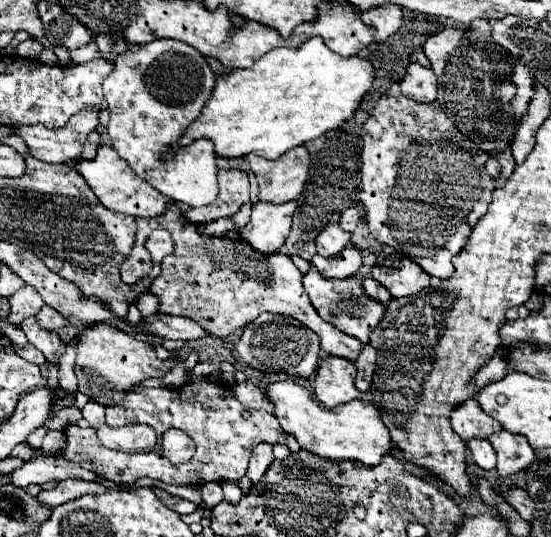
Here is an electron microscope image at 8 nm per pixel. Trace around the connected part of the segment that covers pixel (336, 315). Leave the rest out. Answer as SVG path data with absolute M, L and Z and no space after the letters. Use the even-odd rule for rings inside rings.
M311 267L309 273L303 275L303 287L305 287L305 291L307 291L307 295L309 295L315 311L325 321L333 323L343 333L353 335L361 343L369 343L369 331L379 325L385 307L381 303L377 305L377 301L369 299L363 293L361 283L355 277L347 277L347 279L325 279L315 267Z

